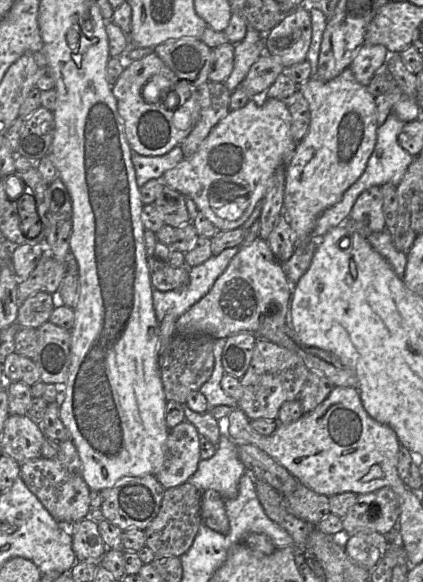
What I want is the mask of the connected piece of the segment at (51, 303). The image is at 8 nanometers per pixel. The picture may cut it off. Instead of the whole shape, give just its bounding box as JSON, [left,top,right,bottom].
[17,291,64,328]

